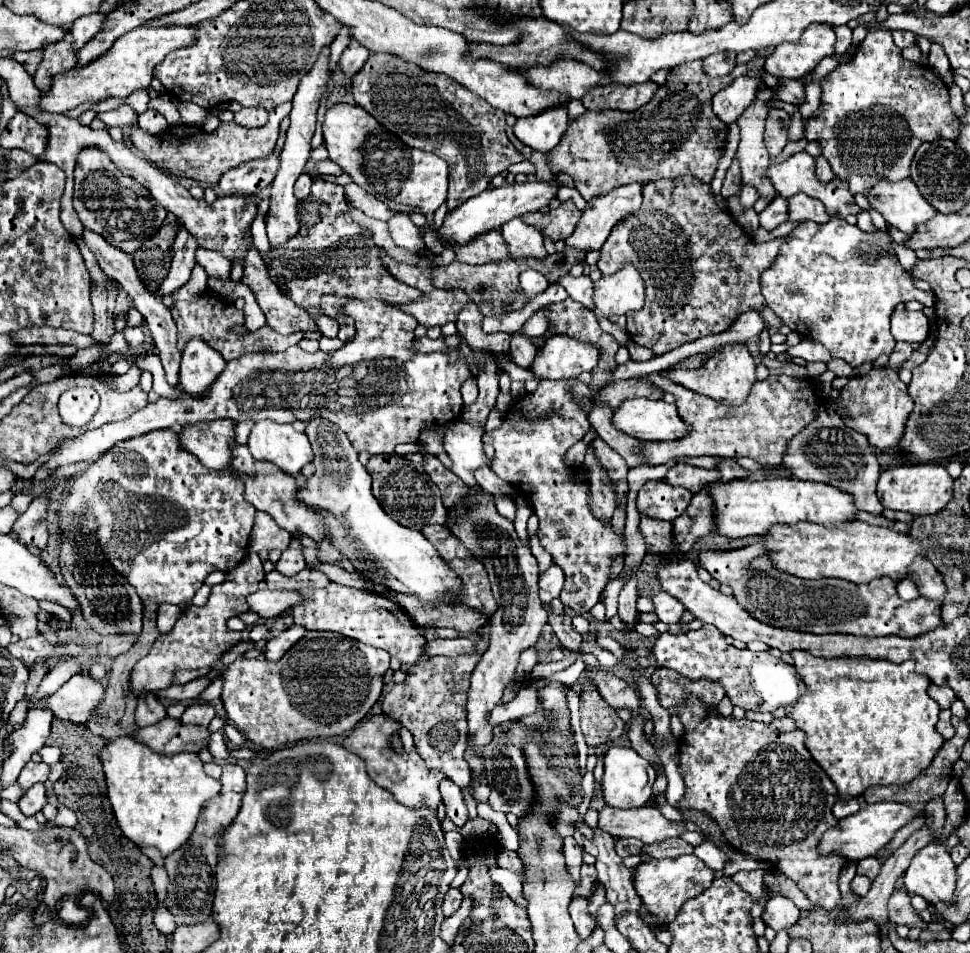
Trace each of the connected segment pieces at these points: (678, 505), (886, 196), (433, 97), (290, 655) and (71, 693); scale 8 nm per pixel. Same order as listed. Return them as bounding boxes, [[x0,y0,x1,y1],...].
[[638,480,692,520],[868,178,936,236],[352,54,524,212],[212,632,390,750],[28,674,104,724]]

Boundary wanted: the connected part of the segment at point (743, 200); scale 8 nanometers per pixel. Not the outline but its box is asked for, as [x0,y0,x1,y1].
[740,186,758,208]

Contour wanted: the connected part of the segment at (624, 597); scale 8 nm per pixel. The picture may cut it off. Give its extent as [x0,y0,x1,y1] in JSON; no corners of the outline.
[618,576,638,630]

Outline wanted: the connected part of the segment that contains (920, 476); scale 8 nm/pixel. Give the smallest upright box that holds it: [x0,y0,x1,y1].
[878,462,954,516]

